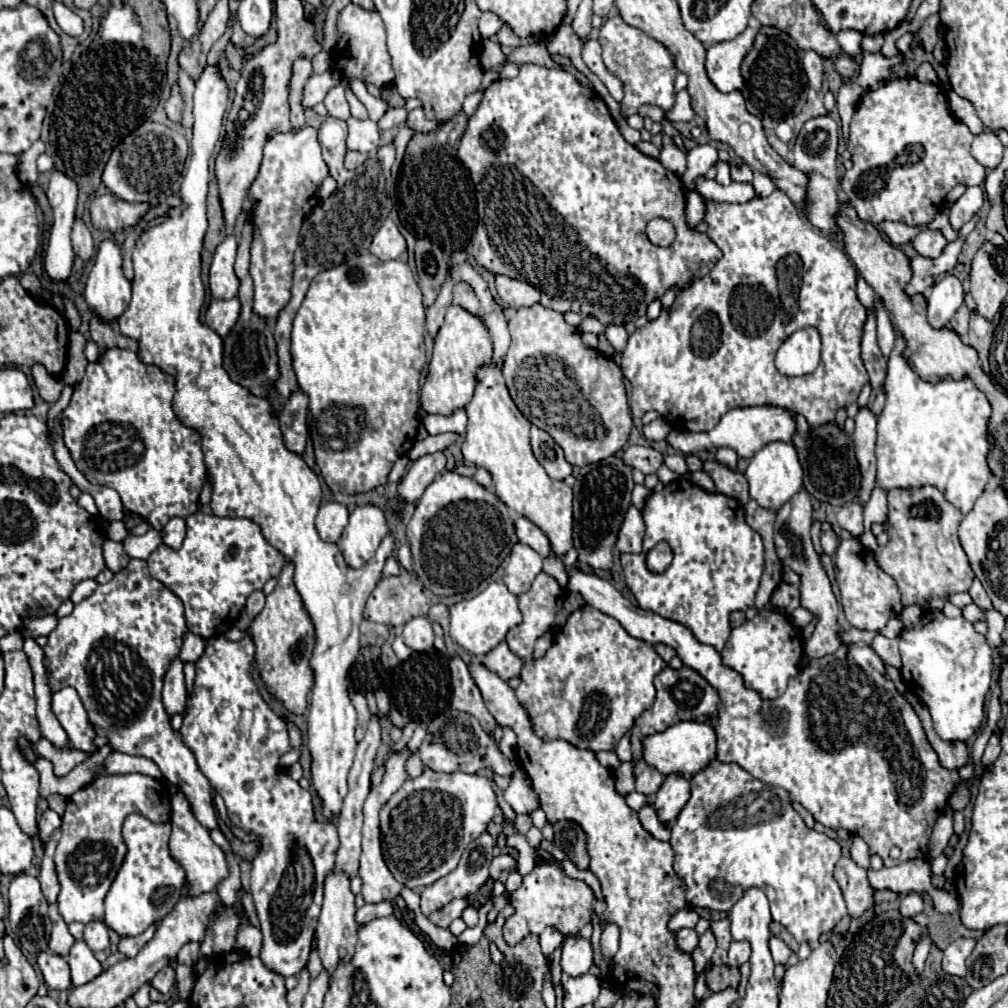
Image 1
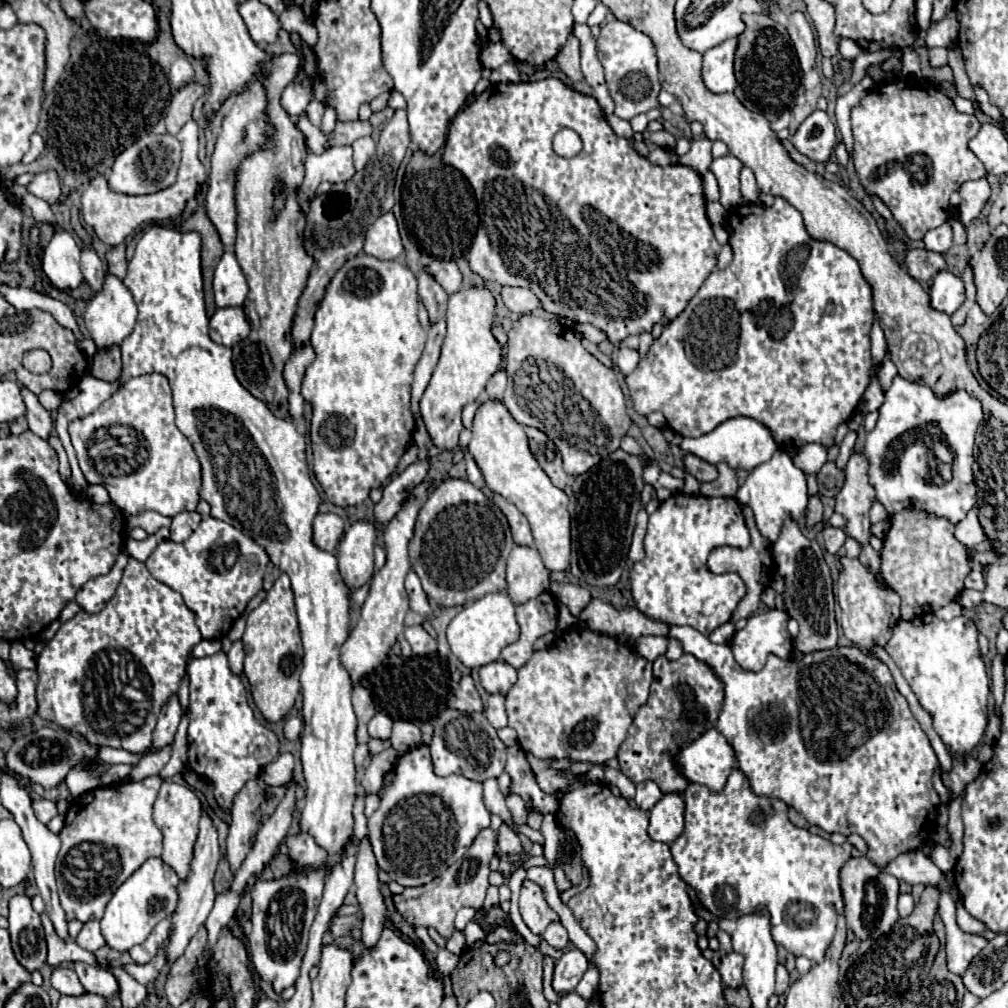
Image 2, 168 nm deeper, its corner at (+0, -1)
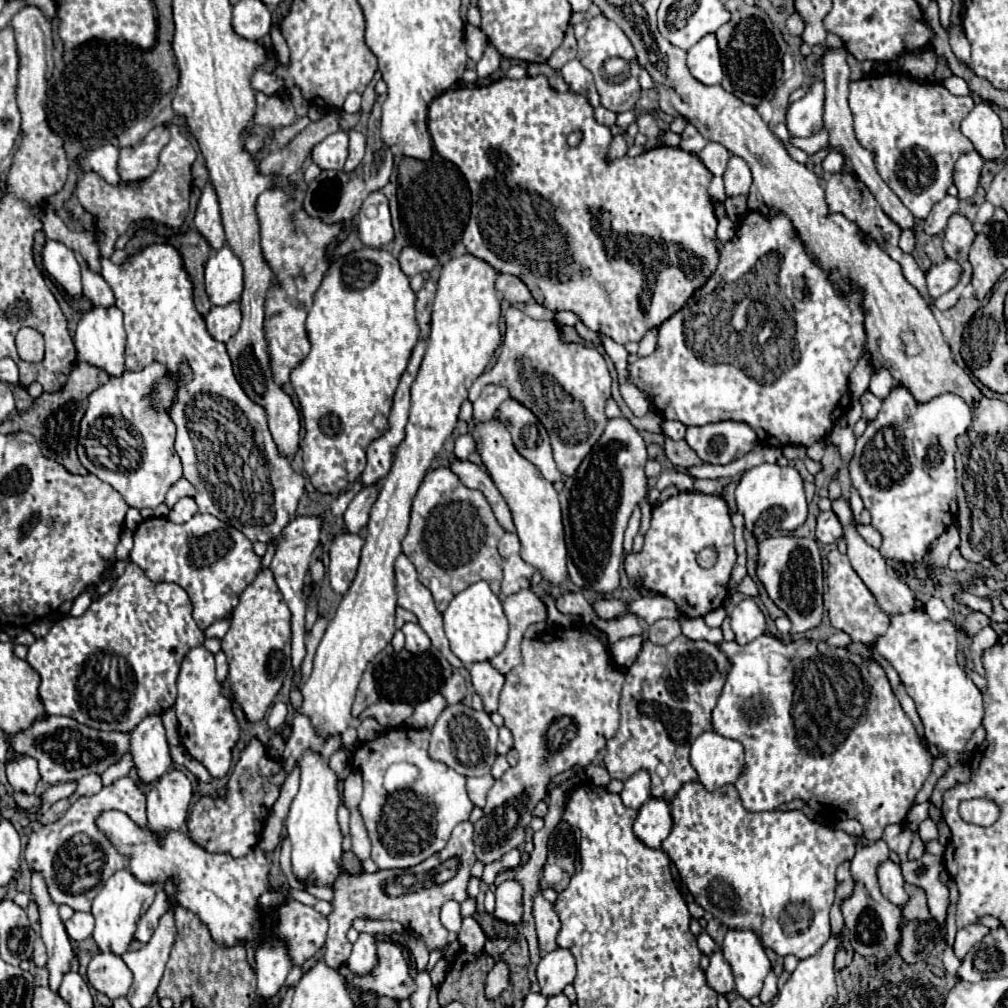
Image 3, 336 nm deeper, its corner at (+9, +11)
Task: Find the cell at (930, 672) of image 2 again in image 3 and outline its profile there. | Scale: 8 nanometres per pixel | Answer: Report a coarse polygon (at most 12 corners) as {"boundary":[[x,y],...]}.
{"boundary":[[893,615],[875,649],[929,743],[963,753],[983,697],[955,657],[959,625]]}

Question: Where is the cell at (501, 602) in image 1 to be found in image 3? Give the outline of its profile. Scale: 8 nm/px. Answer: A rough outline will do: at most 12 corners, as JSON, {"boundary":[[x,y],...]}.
{"boundary":[[487,581],[445,609],[451,651],[467,665],[505,647],[507,617]]}

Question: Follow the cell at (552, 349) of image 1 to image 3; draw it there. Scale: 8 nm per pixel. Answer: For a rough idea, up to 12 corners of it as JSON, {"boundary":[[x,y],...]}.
{"boundary":[[507,309],[487,383],[547,429],[573,475],[607,425],[611,375],[591,345]]}

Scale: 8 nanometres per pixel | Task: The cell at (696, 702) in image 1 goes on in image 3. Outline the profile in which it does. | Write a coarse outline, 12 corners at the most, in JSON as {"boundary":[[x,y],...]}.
{"boundary":[[643,639],[605,767],[671,801],[697,775],[729,667],[719,647]]}

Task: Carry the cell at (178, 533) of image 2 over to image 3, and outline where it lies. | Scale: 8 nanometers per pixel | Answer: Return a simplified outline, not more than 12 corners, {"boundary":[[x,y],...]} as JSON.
{"boundary":[[183,497],[173,505],[167,519],[185,523],[197,513],[193,497]]}

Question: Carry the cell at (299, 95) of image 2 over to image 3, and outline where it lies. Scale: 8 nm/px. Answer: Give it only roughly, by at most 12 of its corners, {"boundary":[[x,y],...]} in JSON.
{"boundary":[[257,69],[251,77],[255,91],[275,95],[283,87],[283,79]]}

